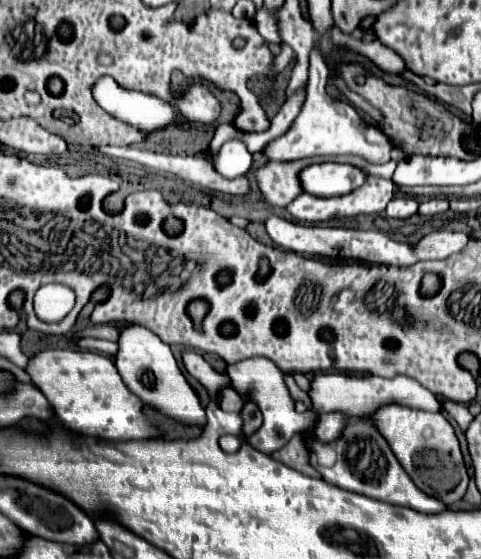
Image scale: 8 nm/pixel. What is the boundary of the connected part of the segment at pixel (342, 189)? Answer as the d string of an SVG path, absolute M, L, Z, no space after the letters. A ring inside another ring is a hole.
M323 162L303 168L299 172L299 182L305 192L321 198L331 198L359 188L365 182L365 172L349 164Z

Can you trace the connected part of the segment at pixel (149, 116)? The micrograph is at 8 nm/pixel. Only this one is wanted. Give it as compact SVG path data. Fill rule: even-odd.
M101 76L95 86L93 86L93 98L95 102L113 118L137 128L139 132L157 132L163 130L171 124L185 124L185 116L179 114L167 100L155 96L155 94L147 94L147 92L139 92L139 90L129 90L119 86L111 76Z

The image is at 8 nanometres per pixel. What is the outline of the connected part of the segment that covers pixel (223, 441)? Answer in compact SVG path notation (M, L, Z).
M230 434L224 435L219 439L219 445L223 451L227 453L235 453L241 447L243 438L240 436L233 436Z

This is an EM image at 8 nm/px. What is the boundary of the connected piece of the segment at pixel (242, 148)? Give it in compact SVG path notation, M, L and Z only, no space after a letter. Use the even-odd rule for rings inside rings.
M231 138L221 146L221 162L215 162L215 170L226 178L245 176L251 168L253 156L247 150L245 142L239 138Z

